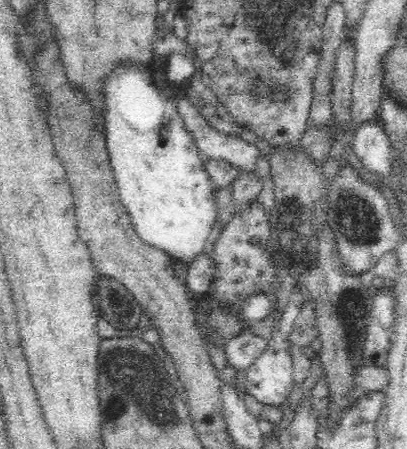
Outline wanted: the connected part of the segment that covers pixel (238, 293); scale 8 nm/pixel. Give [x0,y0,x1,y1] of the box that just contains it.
[209,200,279,307]

